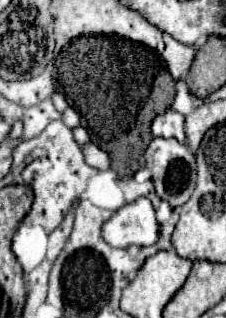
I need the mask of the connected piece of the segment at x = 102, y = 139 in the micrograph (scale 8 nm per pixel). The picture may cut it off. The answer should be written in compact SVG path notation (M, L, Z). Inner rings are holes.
M91 35L67 43L55 59L55 67L59 89L79 111L91 143L109 155L111 169L119 177L131 177L145 165L143 153L153 138L151 124L155 116L161 114L155 111L153 99L147 99L159 69L157 53L141 43L127 43L123 37L95 39L95 35Z

